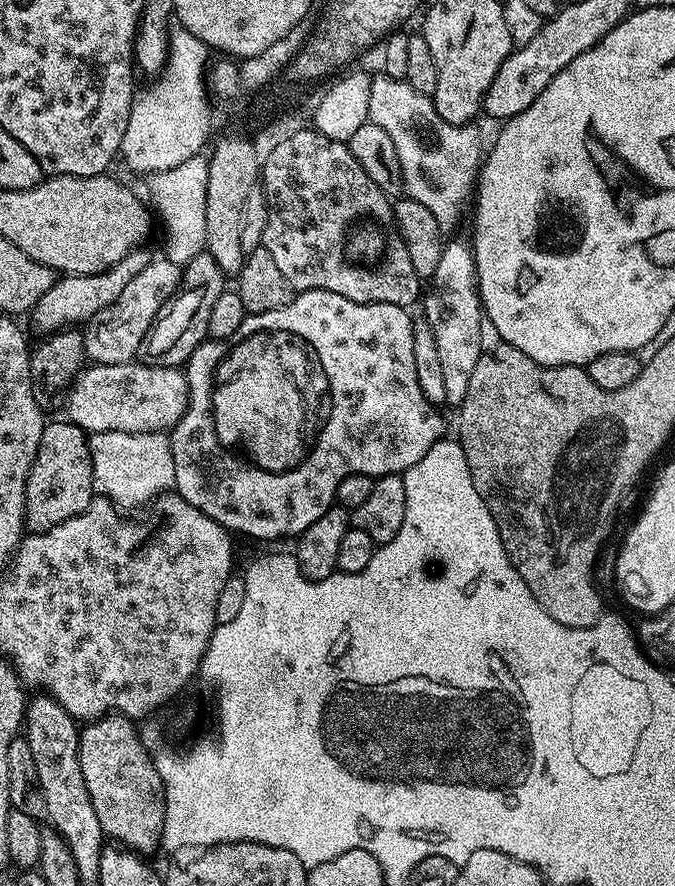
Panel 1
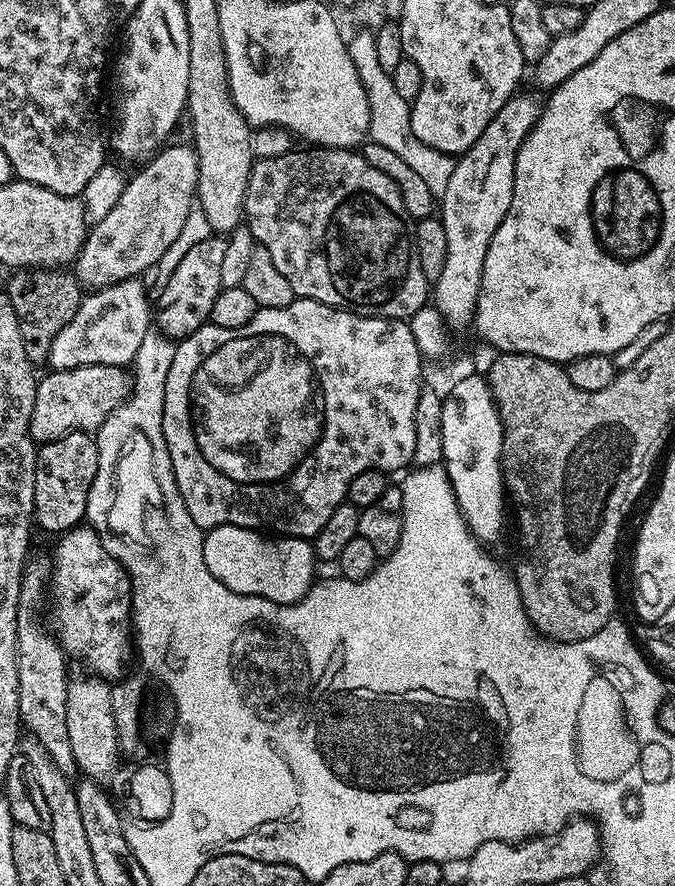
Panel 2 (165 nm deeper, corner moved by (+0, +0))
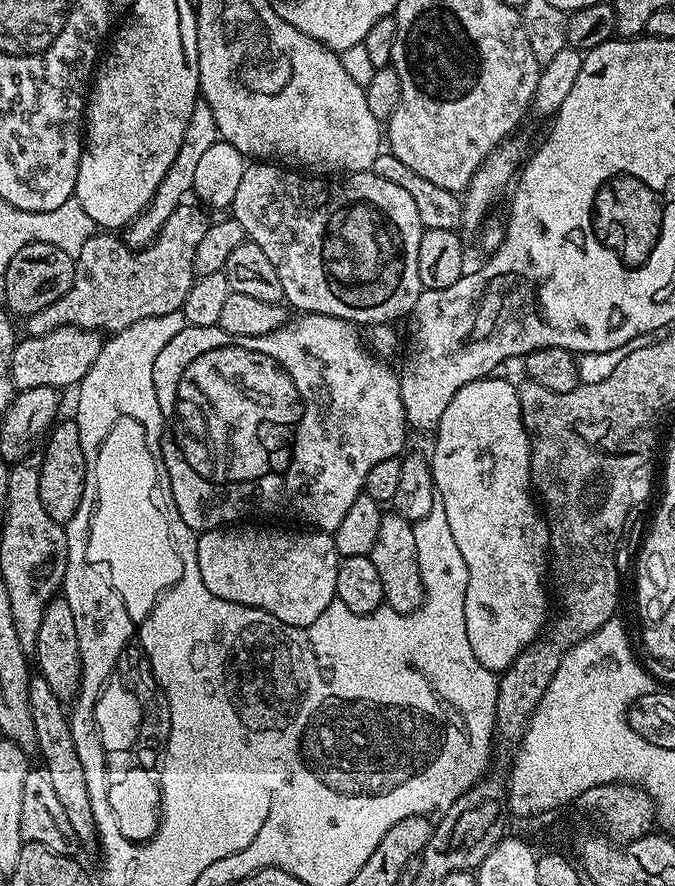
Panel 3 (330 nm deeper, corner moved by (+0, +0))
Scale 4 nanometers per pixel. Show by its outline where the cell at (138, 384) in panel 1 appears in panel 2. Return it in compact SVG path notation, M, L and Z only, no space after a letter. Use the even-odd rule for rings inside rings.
M82 366L49 373L49 376L39 377L34 414L30 414L30 434L37 445L47 444L67 432L95 433L104 425L108 415L130 396L130 376L124 368Z

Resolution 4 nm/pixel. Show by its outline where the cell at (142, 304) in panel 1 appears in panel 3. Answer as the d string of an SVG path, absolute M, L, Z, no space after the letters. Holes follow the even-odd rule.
M67 324L64 328L56 328L50 334L28 336L21 339L12 351L12 382L17 389L34 386L50 386L57 390L65 390L79 385L80 380L94 366L104 348L101 333L90 328L76 328Z

